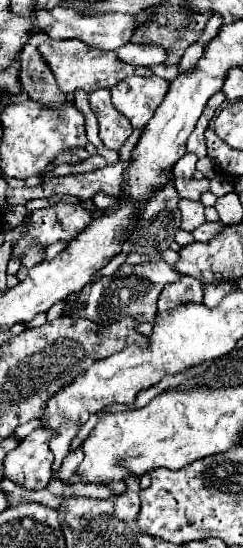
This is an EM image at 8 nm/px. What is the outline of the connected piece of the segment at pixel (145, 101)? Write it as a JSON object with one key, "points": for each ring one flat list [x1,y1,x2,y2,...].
{"points":[[157,75,129,77,111,89,113,105,131,121,135,129,143,131,155,115,155,109,161,105,167,89,169,81]]}

